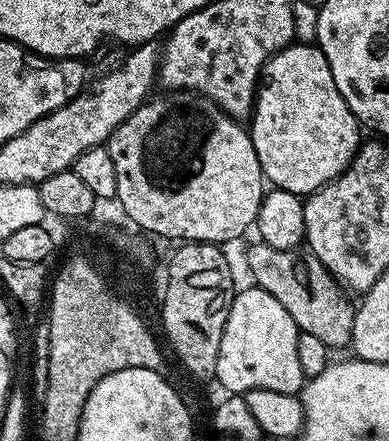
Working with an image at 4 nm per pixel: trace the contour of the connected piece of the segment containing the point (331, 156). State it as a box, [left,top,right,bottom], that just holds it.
[251,41,363,197]

